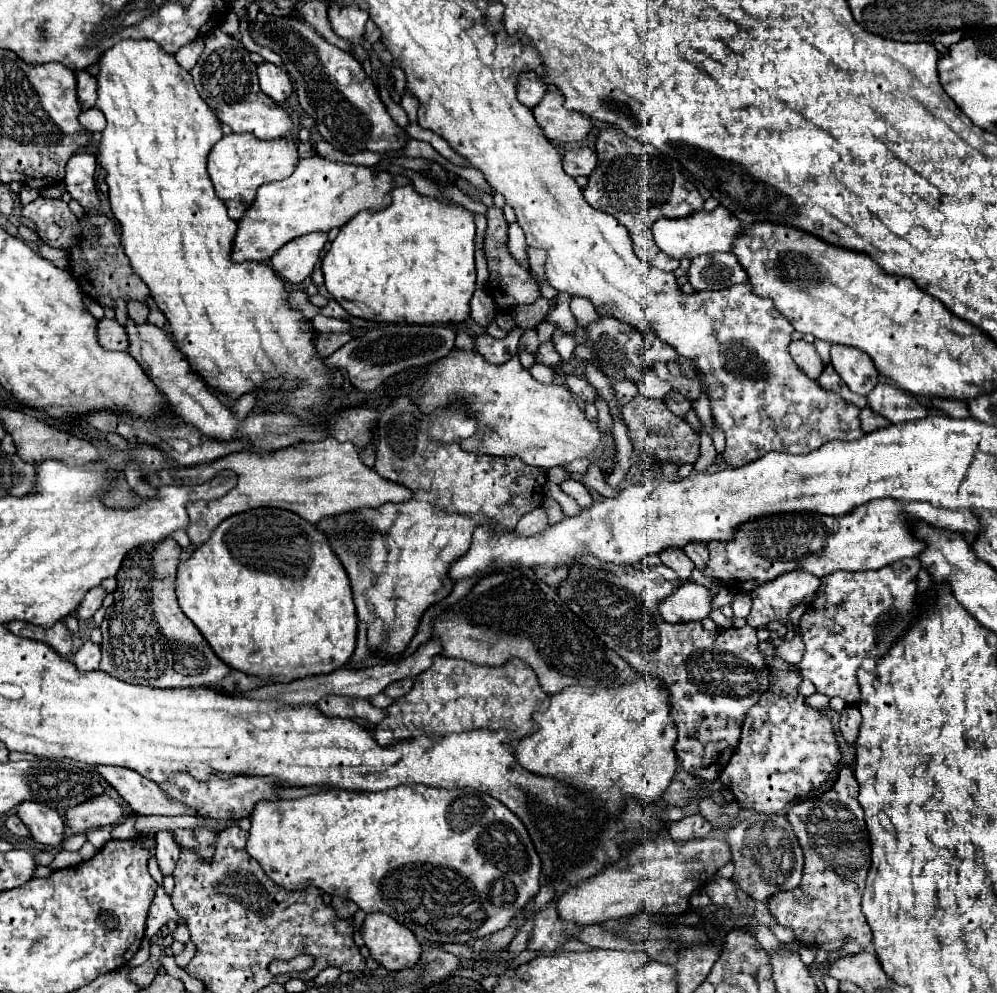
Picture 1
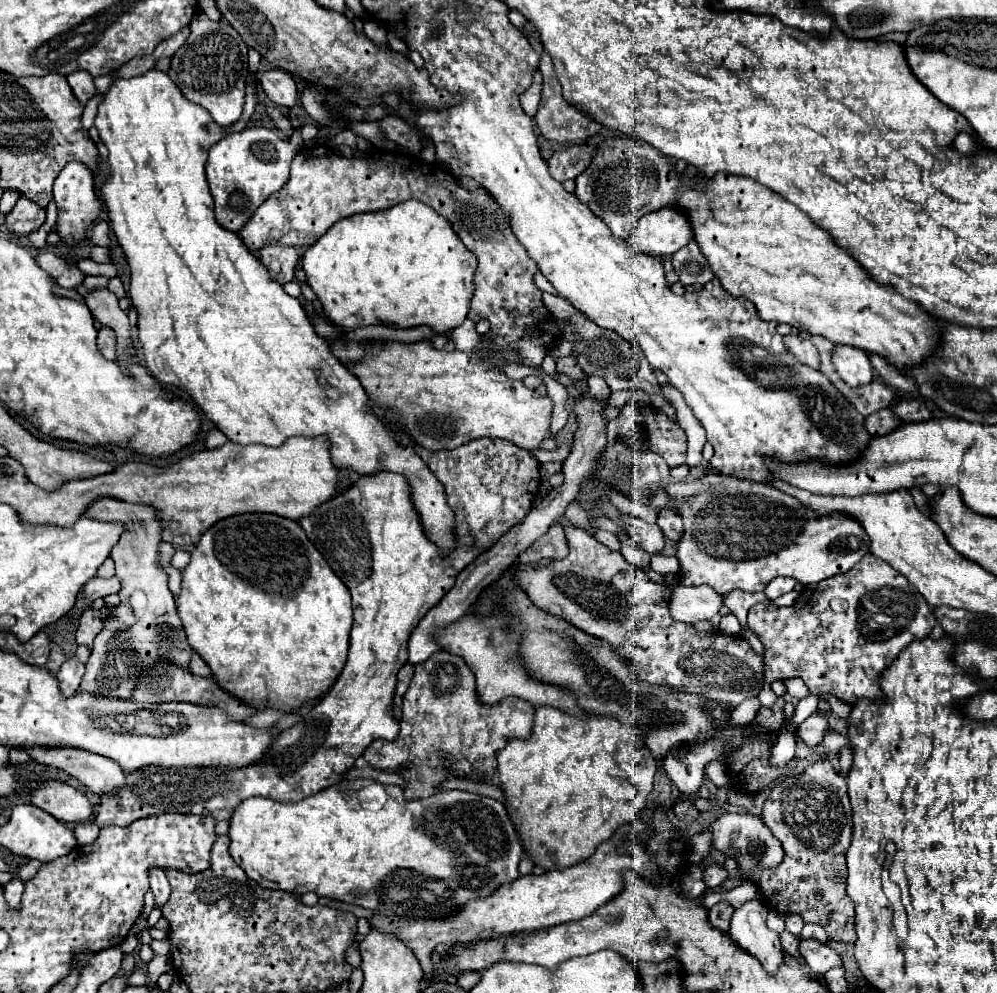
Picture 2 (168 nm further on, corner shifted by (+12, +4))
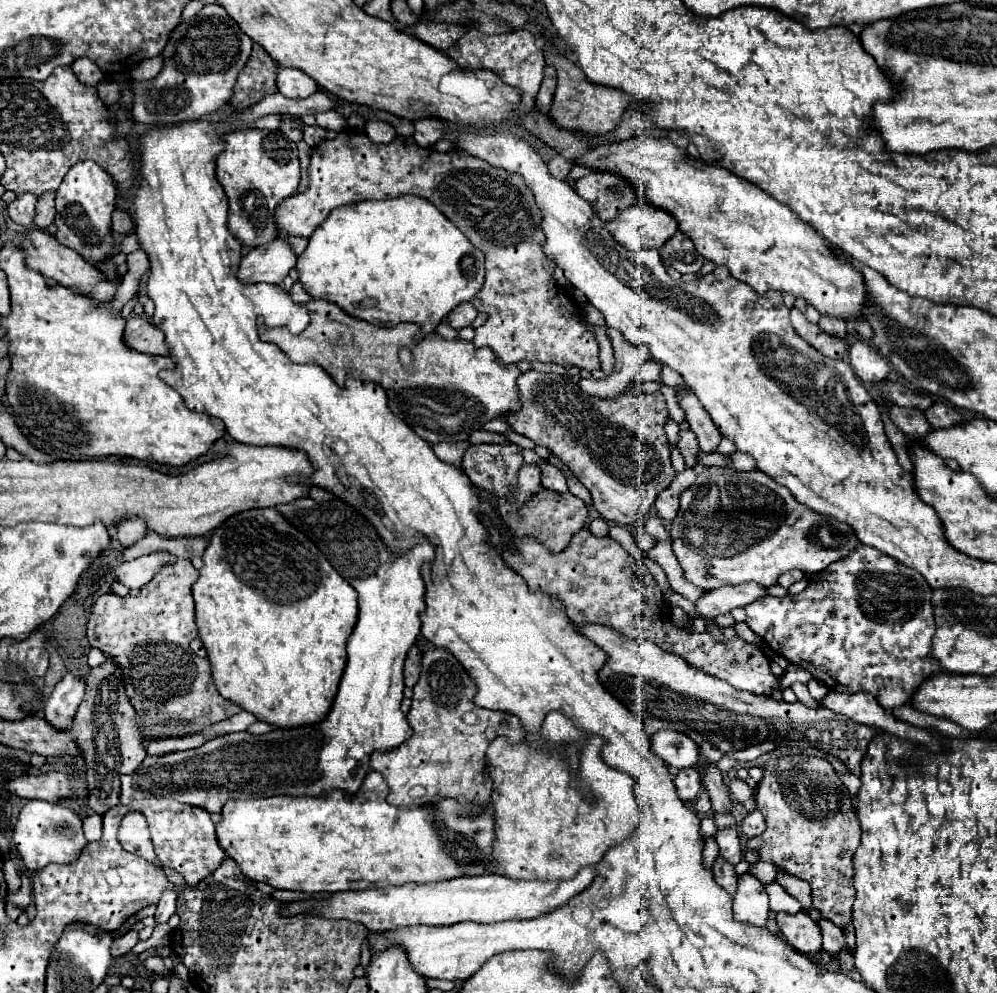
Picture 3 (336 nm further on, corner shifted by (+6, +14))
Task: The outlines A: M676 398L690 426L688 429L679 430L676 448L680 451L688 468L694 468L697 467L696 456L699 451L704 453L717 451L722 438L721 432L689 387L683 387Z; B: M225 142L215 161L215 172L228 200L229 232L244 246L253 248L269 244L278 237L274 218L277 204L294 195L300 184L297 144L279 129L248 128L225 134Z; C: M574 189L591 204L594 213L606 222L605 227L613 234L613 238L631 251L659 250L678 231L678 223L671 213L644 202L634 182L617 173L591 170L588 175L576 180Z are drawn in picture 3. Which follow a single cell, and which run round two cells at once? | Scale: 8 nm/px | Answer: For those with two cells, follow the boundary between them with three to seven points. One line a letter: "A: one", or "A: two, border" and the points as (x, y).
A: two, border (690, 427), (690, 430), (696, 437), (697, 447), (700, 450)
B: one
C: two, border (644, 202), (630, 206), (615, 218), (606, 222)

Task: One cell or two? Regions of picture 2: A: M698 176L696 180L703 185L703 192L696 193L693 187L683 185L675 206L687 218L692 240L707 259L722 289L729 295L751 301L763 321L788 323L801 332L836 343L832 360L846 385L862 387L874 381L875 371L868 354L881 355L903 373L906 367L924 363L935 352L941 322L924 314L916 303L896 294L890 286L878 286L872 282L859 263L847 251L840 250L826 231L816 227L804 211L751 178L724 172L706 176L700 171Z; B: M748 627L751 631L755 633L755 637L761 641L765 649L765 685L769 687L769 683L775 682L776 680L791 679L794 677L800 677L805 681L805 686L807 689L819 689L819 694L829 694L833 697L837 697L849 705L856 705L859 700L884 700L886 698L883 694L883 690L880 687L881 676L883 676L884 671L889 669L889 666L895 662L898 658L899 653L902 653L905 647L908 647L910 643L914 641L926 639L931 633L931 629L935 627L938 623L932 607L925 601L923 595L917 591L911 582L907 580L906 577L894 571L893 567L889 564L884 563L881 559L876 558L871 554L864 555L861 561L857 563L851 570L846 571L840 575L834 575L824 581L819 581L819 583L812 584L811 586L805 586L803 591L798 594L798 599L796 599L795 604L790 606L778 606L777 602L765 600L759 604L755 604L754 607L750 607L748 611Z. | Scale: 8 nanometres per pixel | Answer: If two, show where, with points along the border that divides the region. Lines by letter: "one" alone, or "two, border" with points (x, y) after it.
A: two, border (836, 346), (854, 346), (867, 354)
B: one

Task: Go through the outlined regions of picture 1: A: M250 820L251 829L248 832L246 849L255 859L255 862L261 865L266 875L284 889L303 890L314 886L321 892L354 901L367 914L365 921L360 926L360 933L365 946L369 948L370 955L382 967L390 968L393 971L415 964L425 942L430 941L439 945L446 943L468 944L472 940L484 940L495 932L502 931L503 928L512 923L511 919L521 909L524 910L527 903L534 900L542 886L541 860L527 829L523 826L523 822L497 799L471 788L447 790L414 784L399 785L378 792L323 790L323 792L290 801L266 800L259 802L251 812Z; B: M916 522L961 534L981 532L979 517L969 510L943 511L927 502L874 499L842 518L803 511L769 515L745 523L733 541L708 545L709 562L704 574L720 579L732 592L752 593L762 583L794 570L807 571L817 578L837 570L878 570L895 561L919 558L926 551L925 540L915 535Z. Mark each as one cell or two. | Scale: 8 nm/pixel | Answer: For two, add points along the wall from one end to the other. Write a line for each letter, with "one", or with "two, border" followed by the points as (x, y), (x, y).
A: two, border (367, 914), (374, 910), (380, 910), (389, 914), (406, 926), (422, 945)
B: one

